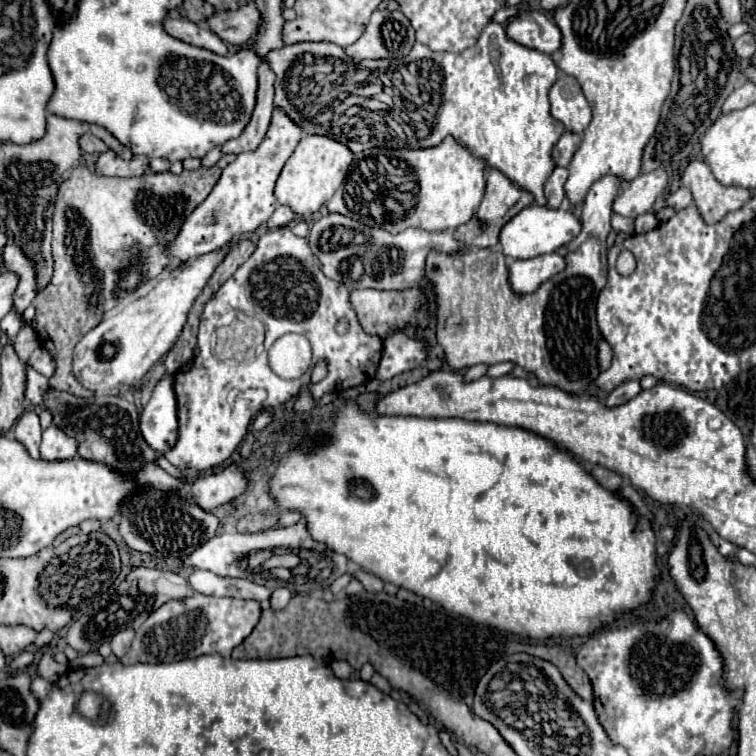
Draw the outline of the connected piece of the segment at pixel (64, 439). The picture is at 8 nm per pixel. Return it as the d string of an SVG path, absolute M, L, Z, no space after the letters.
M51 425L45 433L43 433L43 441L41 441L41 459L43 461L65 461L65 459L73 459L77 445L75 441L71 441L71 437L67 437L61 429L55 429L55 425Z

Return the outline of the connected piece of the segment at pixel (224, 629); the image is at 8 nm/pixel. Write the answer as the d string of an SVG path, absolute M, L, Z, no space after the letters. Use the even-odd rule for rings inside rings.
M195 593L193 597L183 601L167 601L155 613L151 613L147 621L137 629L133 645L121 659L121 663L171 663L209 653L231 657L231 651L253 631L259 617L261 607L257 601L207 597L201 593Z

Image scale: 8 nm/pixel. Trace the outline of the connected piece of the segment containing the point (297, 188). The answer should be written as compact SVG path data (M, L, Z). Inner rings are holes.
M303 135L295 153L289 157L277 179L275 185L277 201L287 205L297 215L317 213L319 207L327 203L343 183L351 161L353 161L353 153L343 143L331 141L329 137Z

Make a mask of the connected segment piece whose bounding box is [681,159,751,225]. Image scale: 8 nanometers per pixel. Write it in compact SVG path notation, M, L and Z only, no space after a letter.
M695 159L685 167L681 183L693 193L693 205L707 225L723 221L727 213L741 209L751 199L747 189L723 189L723 185L711 177L711 169L707 169L707 163L701 159Z

